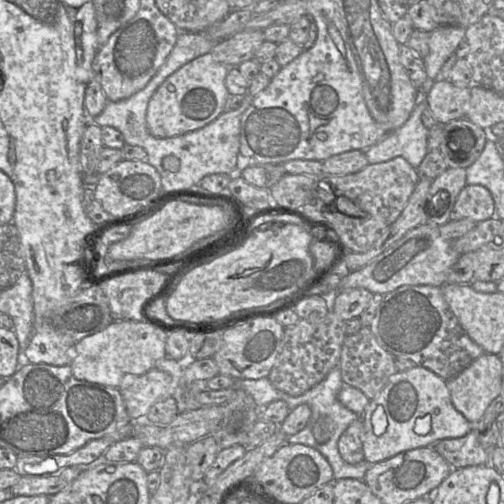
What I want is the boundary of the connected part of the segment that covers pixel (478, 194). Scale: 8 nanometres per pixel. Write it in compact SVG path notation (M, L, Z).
M467 184L459 193L450 220L470 219L476 223L495 214L495 203L490 191L482 185Z

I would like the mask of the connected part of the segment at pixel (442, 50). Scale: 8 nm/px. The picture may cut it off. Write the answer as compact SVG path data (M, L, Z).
M439 25L429 33L429 54L424 58L429 80L434 82L439 78L443 64L465 38L465 31L462 26Z

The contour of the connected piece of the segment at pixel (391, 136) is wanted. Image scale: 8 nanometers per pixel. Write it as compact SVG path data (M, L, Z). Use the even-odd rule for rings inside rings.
M421 98L401 127L388 132L376 144L366 149L368 163L376 164L402 157L413 168L418 169L428 153L429 129L422 122L422 111L425 107L427 107L425 98Z

